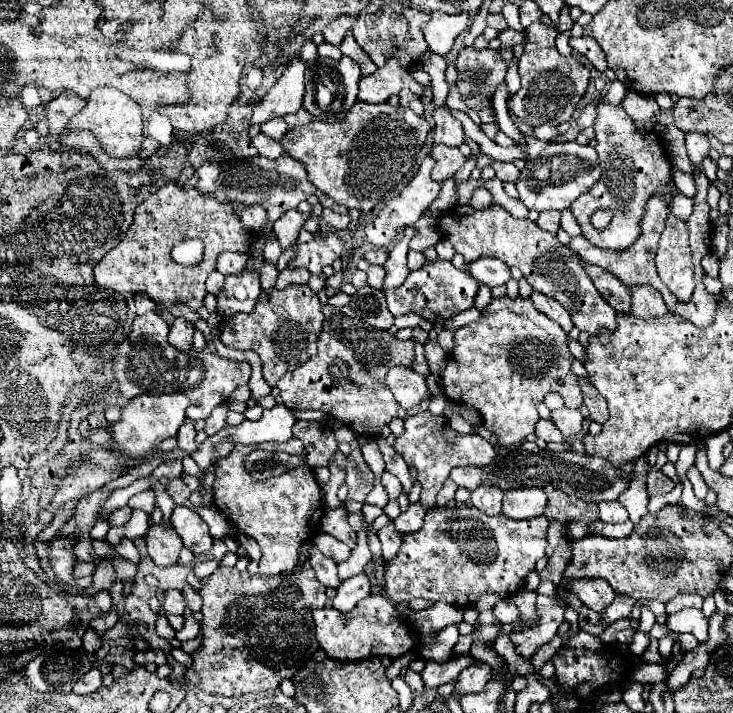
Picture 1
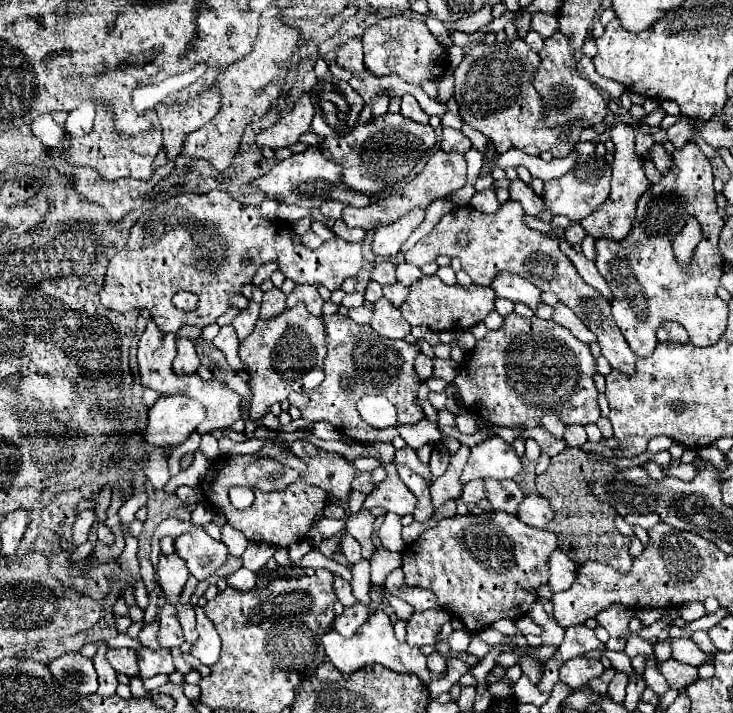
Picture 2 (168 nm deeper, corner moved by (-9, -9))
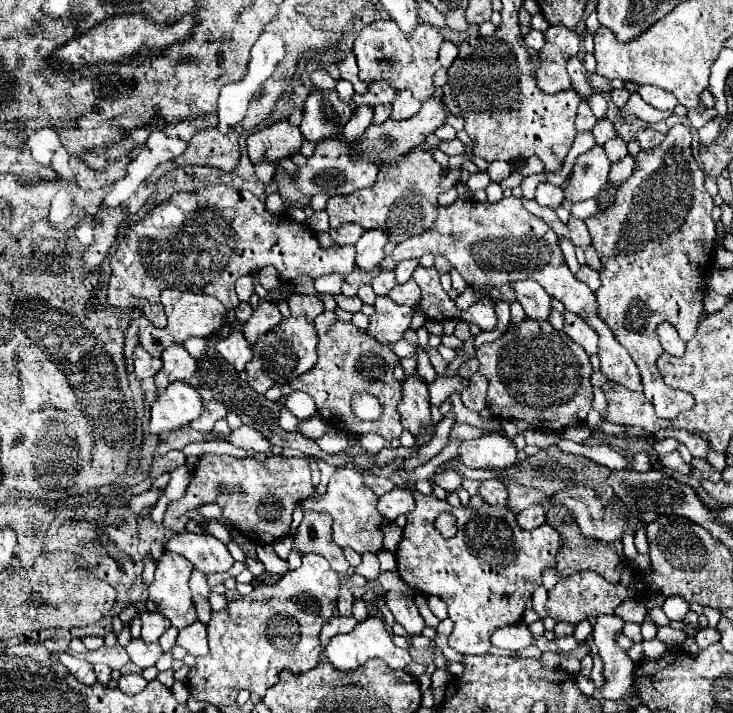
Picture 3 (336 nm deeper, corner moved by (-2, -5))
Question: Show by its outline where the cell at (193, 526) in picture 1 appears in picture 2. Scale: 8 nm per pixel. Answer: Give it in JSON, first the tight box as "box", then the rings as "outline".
{"box":[175,527,229,581],"outline":[[[193,527],[175,539],[175,553],[187,561],[191,575],[203,581],[227,561],[229,549],[223,541],[211,539],[203,527]]]}

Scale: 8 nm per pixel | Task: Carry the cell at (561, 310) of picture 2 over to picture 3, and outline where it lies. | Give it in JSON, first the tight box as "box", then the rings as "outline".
{"box":[564,313,598,355],"outline":[[[564,313],[564,331],[570,335],[572,341],[582,345],[588,355],[598,353],[598,335],[574,313]]]}

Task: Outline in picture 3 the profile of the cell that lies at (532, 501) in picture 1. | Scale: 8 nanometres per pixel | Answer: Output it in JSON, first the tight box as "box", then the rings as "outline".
{"box":[516,505,546,529],"outline":[[[532,505],[532,507],[528,507],[516,515],[518,525],[524,529],[536,529],[544,523],[544,519],[546,519],[546,507],[544,505]]]}

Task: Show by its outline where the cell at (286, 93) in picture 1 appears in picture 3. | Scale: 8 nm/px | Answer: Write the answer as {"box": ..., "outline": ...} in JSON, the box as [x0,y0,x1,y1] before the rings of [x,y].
{"box":[246,119,302,165],"outline":[[[280,119],[280,121],[272,123],[270,127],[264,127],[256,133],[248,135],[248,139],[246,139],[248,157],[252,163],[272,161],[274,165],[280,159],[290,157],[294,151],[298,151],[300,143],[302,143],[300,129],[292,127],[288,123],[288,119]]]}

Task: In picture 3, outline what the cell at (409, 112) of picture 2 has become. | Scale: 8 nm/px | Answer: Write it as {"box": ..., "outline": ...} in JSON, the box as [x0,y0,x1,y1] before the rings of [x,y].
{"box":[390,91,422,121],"outline":[[[398,91],[396,99],[392,103],[392,115],[390,119],[402,121],[402,119],[410,119],[412,115],[416,115],[416,111],[420,111],[422,103],[416,101],[412,95],[408,95],[408,91]]]}

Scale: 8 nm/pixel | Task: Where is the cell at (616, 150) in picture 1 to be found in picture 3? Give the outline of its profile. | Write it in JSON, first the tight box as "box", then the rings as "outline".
{"box":[598,183,620,211],"outline":[[[608,183],[600,193],[598,193],[598,209],[600,211],[606,211],[612,201],[616,201],[616,191],[618,191],[620,185],[614,185],[614,183]]]}

